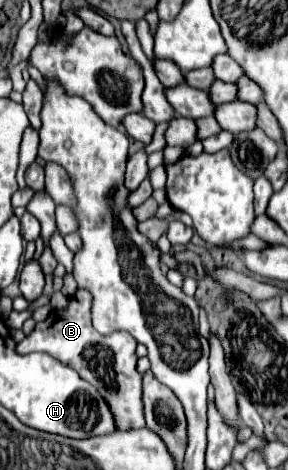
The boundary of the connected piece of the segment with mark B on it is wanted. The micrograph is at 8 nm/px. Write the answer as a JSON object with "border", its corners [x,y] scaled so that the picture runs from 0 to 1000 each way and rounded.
{"border":[[[271,615],[257,632],[243,636],[236,657],[222,662],[181,662],[174,674],[146,687],[125,687],[118,704],[56,734],[56,751],[167,751],[174,760],[201,764],[208,772],[250,781],[292,811],[326,819],[368,862],[382,866],[382,879],[396,887],[396,900],[410,913],[486,913],[500,909],[500,874],[493,874],[493,798],[472,785],[472,721],[458,721],[444,709],[389,709],[375,717],[354,717],[326,696],[313,679],[319,657],[319,628],[292,615]]]}

